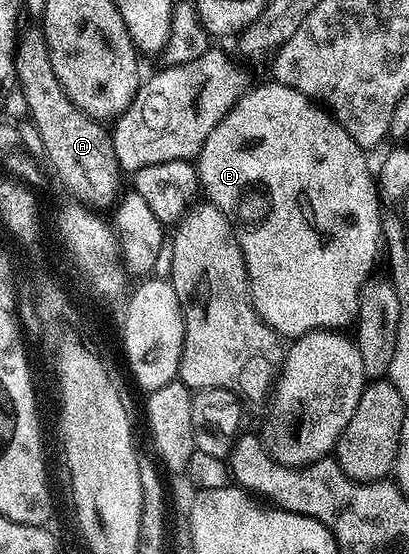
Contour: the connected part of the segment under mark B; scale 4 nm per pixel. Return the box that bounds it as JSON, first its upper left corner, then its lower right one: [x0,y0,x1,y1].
[195,80,383,340]

